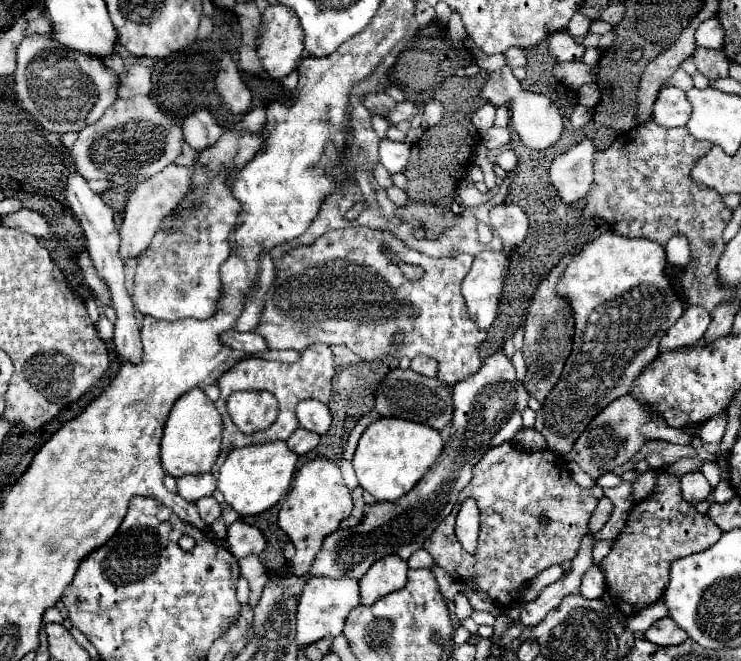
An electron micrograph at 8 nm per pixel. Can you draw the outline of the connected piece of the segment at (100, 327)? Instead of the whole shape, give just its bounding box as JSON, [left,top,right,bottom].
[95,313,113,343]

